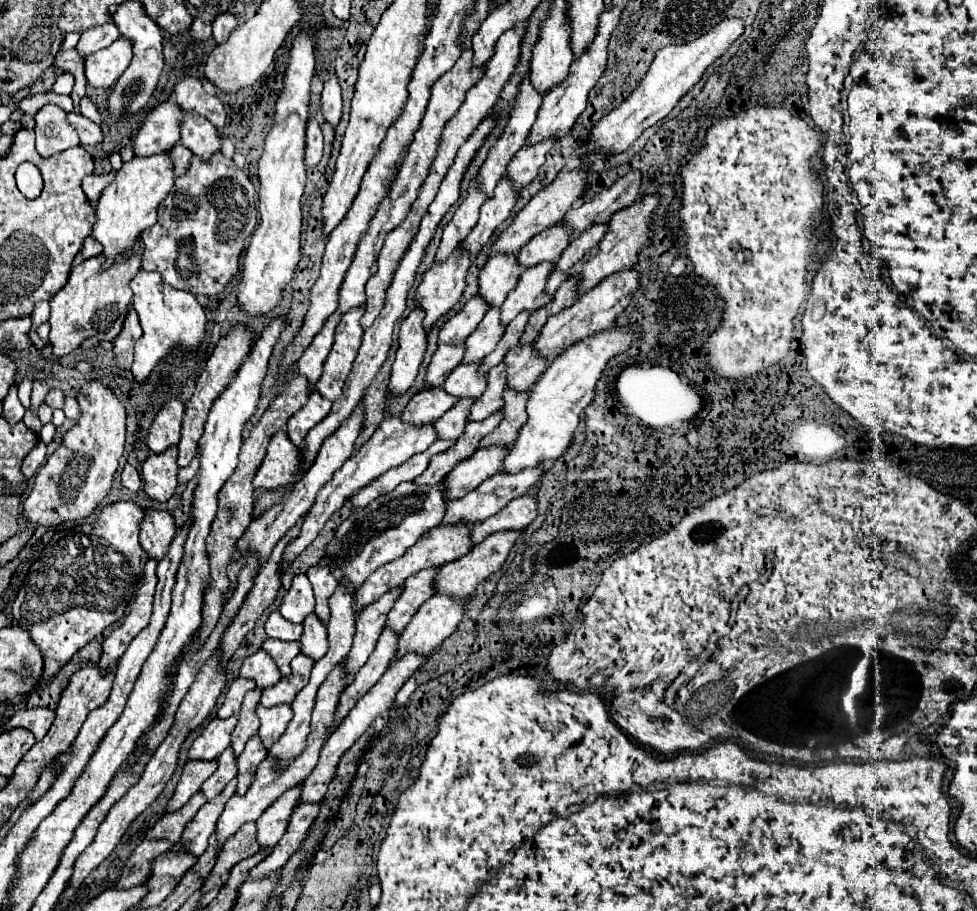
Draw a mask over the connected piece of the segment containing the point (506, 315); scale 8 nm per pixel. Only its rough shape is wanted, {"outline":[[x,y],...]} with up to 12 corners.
{"outline":[[554,264],[524,270],[500,308],[502,326],[552,300],[544,282]]}

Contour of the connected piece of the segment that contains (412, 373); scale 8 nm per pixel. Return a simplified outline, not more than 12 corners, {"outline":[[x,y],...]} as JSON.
{"outline":[[416,302],[400,324],[388,386],[404,394],[426,350],[422,310]]}

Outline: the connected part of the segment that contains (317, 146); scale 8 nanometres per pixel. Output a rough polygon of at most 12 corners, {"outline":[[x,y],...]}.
{"outline":[[306,124],[306,166],[322,158],[320,124]]}

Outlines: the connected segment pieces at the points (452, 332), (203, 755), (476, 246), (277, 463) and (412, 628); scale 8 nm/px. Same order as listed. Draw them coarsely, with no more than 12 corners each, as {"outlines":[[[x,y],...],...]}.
{"outlines":[[[472,296],[438,332],[438,344],[462,344],[490,306]],[[236,718],[210,720],[188,760],[214,760],[230,746]],[[506,176],[462,246],[476,256],[494,230],[510,216],[518,194]],[[284,430],[270,438],[254,476],[254,488],[272,490],[292,482],[300,452]],[[432,596],[398,638],[392,662],[428,658],[458,626],[462,600]]]}

